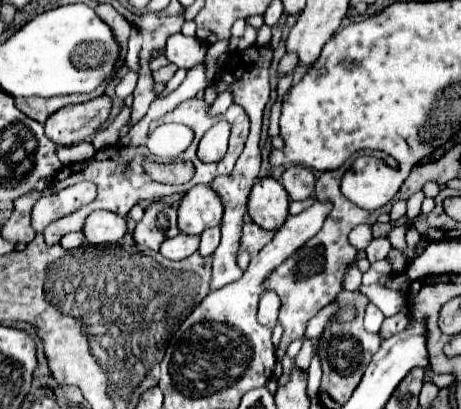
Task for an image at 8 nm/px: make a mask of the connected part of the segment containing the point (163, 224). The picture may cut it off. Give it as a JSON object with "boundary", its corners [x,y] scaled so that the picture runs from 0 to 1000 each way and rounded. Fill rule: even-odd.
{"boundary":[[[356,489],[330,494],[312,513],[312,533],[291,557],[295,597],[334,616],[347,606],[347,597],[360,582],[373,582],[382,572],[390,572],[382,548],[382,513]]]}

